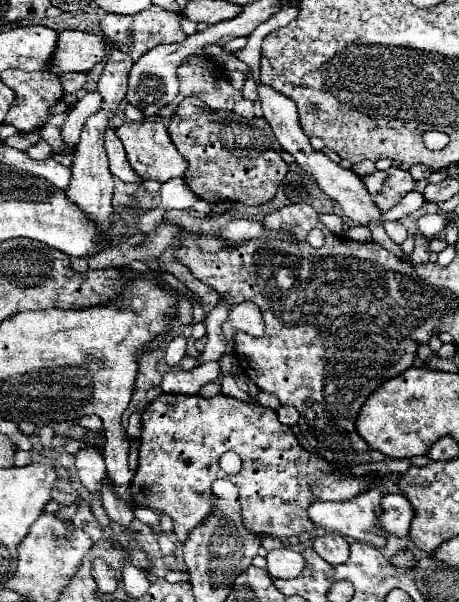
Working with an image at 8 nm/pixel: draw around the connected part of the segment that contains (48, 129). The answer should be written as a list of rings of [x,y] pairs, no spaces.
[[[69,110],[63,112],[63,114],[55,114],[55,116],[51,116],[49,124],[45,124],[45,126],[39,130],[41,138],[43,138],[49,146],[53,146],[55,152],[65,152],[65,148],[63,148],[63,140],[61,140],[61,126],[63,126],[63,122],[67,120],[67,114],[69,114]]]

